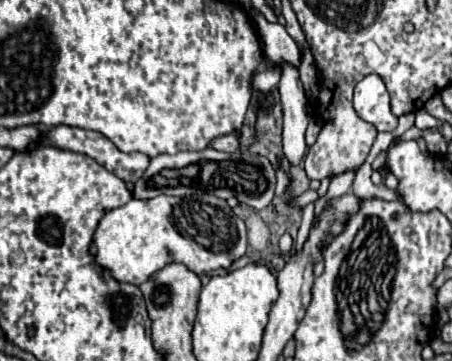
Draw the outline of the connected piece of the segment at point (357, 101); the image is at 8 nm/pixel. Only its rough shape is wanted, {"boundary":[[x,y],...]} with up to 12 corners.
{"boundary":[[376,74],[354,88],[354,110],[378,132],[392,132],[390,95]]}

